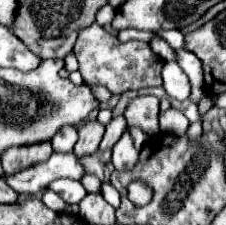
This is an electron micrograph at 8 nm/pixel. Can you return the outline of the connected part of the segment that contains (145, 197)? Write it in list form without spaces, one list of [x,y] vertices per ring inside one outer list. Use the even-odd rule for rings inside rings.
[[[132,183],[128,187],[128,199],[134,203],[134,205],[148,205],[152,199],[151,189],[144,183]]]

